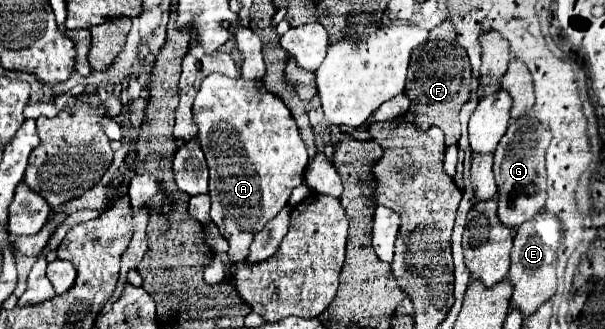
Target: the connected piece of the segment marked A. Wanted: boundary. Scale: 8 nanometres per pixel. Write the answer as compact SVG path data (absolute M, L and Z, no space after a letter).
M211 73L203 79L195 105L193 119L199 127L199 143L203 147L209 165L209 197L211 197L211 221L229 243L231 261L243 261L249 255L253 237L271 221L289 201L291 191L303 183L307 165L307 147L299 135L295 119L285 103L265 89L261 81L245 81L241 77L231 79L221 73Z

